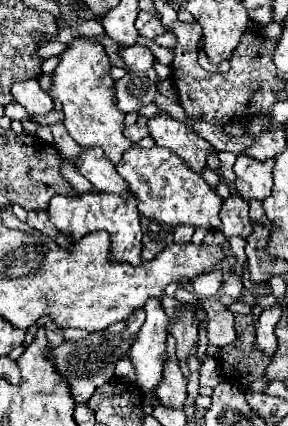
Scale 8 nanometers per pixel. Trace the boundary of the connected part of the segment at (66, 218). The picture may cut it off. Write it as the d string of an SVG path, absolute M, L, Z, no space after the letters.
M82 194L78 198L68 196L54 196L48 206L48 216L52 224L72 242L80 240L86 234L92 232L108 232L110 234L110 260L126 262L126 264L142 264L142 230L140 230L140 212L136 208L136 198L130 196L124 200L116 194Z

